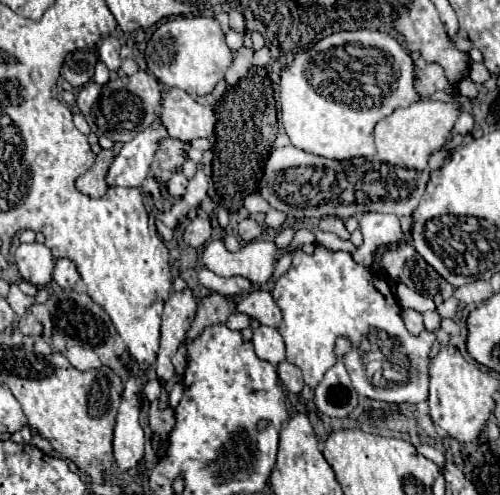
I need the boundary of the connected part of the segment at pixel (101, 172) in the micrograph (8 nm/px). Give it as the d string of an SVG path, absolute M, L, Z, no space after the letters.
M103 149L103 151L97 155L93 167L91 167L83 177L77 179L77 189L79 189L81 193L89 195L89 197L101 197L101 195L105 195L107 189L109 189L109 185L105 183L105 175L107 175L107 171L109 171L109 165L113 163L113 157L115 157L113 151Z

